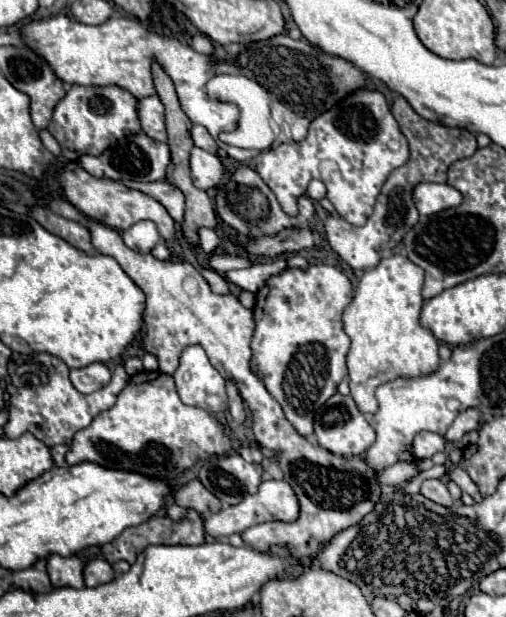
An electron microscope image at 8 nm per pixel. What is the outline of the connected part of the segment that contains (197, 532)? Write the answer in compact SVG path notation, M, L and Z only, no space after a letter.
M188 510L188 516L182 522L172 522L168 516L162 516L162 518L152 516L144 524L126 528L116 540L104 544L102 552L110 564L118 562L118 560L126 560L128 564L132 564L136 560L136 556L150 544L204 544L204 522L202 522L200 514L194 510Z

